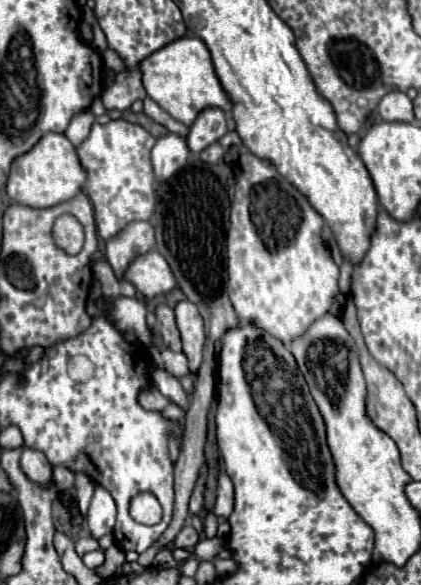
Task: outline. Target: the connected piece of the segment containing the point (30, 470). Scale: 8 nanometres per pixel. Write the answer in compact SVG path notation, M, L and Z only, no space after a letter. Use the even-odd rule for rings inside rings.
M24 448L22 458L20 458L20 466L24 470L24 474L36 482L36 484L50 484L52 478L52 466L48 464L48 460L44 460L42 452L36 452L32 448Z

